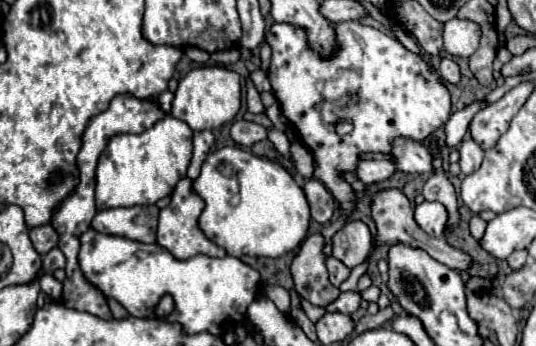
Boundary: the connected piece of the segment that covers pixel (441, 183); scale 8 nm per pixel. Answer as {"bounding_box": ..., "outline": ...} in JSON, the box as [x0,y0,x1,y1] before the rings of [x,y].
{"bounding_box":[423,158,459,228],"outline":[[[435,158],[435,172],[433,176],[425,182],[423,186],[423,196],[425,200],[437,200],[441,202],[447,212],[449,212],[449,228],[455,228],[459,222],[459,212],[457,212],[457,198],[455,198],[455,190],[447,178],[447,174],[441,168],[441,160]]]}

